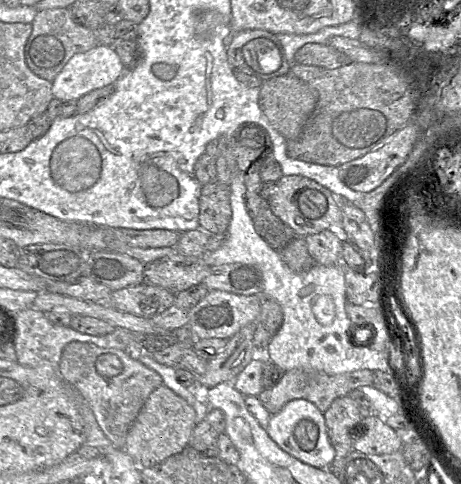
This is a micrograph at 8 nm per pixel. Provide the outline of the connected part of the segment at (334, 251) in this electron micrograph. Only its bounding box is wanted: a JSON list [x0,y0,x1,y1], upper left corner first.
[304,230,343,266]

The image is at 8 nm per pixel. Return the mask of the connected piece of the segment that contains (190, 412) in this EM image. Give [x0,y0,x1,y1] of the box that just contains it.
[124,385,195,467]

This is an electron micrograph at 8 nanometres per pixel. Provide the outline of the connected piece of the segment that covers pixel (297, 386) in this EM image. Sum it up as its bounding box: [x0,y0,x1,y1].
[258,369,373,415]

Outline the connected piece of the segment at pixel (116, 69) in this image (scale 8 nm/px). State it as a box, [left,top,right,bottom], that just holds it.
[52,44,125,101]

